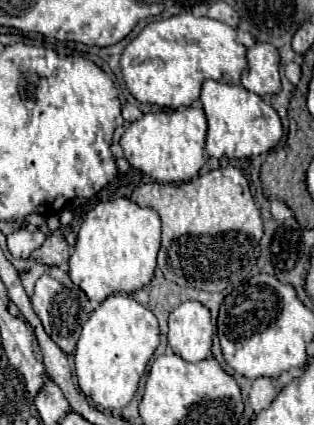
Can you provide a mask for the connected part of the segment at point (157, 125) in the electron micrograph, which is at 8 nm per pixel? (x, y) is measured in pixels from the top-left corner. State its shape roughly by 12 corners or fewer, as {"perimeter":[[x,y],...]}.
{"perimeter":[[203,108],[157,110],[121,136],[129,164],[187,182],[205,164]]}

